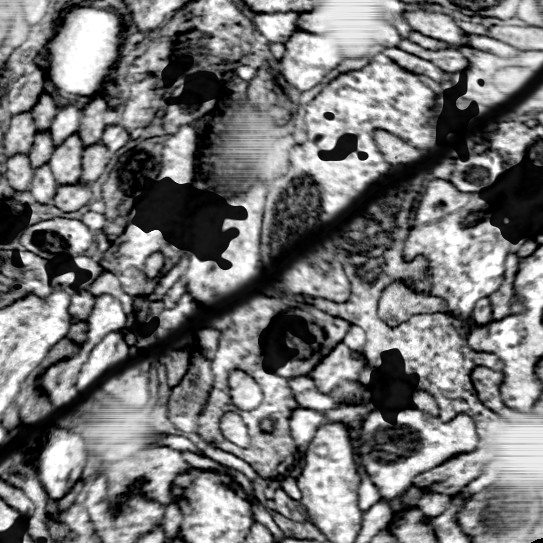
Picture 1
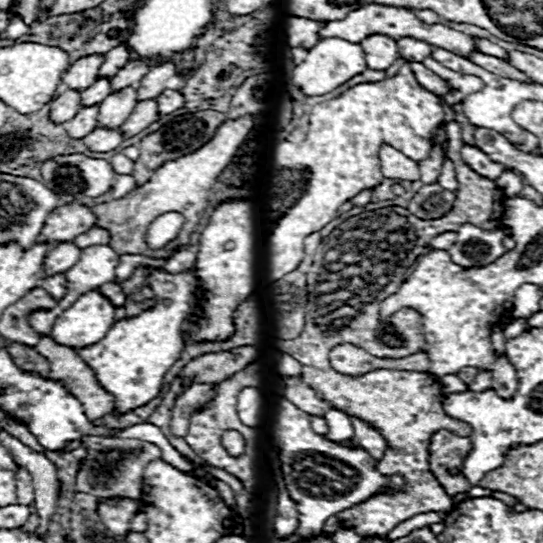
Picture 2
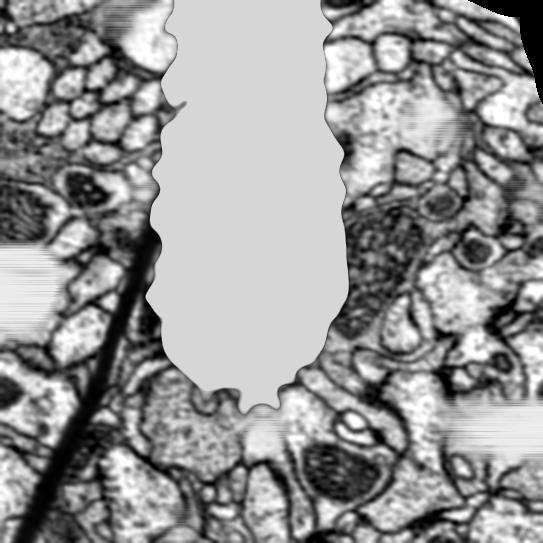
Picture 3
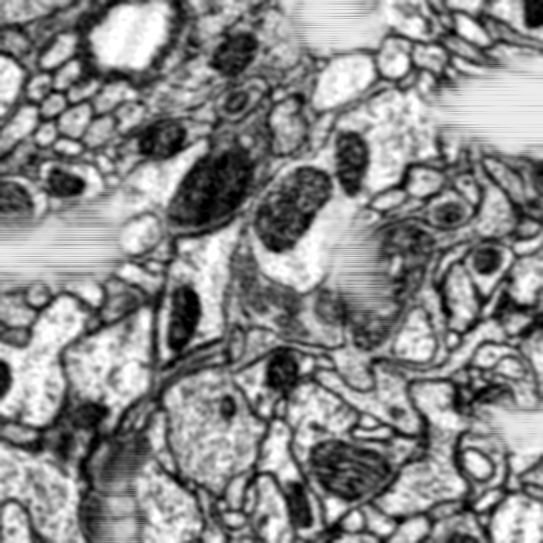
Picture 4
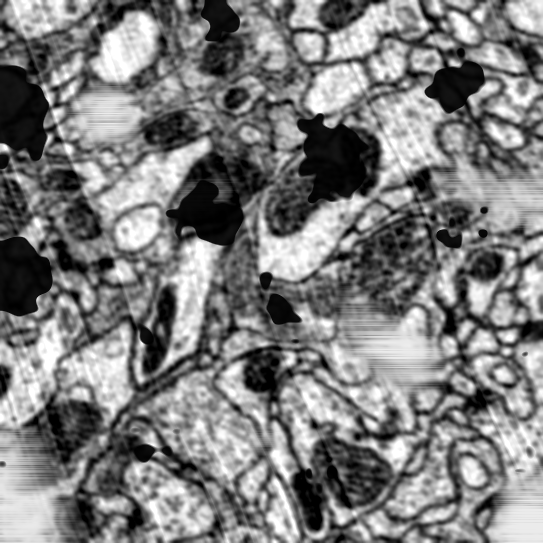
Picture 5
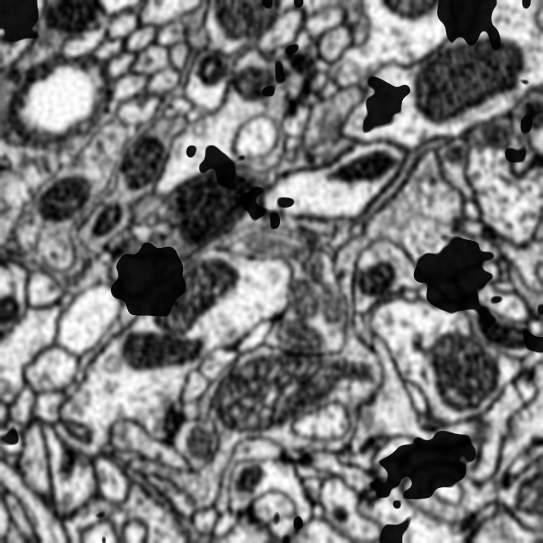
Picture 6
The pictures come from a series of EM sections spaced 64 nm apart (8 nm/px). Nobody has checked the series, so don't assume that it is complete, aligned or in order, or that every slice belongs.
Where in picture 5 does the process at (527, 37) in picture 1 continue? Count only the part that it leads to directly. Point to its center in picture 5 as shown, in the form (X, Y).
(502, 57)

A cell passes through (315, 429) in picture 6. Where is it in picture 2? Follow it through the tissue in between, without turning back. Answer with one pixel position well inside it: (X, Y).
(460, 305)

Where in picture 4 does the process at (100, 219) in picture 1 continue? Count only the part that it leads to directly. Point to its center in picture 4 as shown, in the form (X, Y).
(106, 166)

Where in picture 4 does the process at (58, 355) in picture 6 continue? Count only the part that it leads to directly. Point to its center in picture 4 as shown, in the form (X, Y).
(394, 60)

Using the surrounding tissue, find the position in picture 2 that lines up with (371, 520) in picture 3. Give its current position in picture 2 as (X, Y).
(356, 522)

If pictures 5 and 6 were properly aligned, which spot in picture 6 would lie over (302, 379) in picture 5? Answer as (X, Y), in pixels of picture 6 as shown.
(380, 321)

